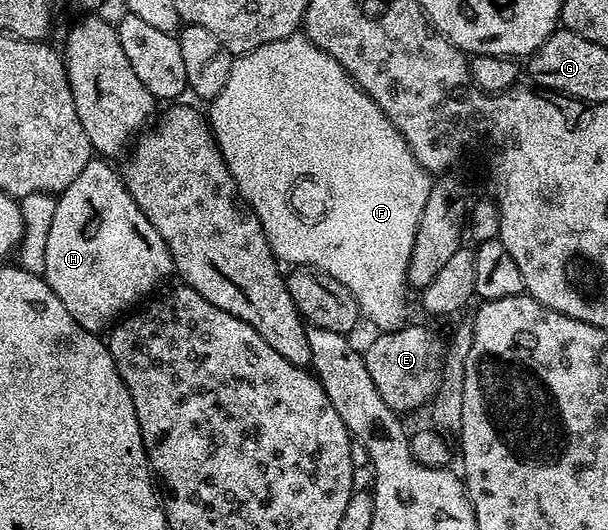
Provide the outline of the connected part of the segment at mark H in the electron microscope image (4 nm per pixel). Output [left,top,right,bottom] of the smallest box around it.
[45,160,174,334]

